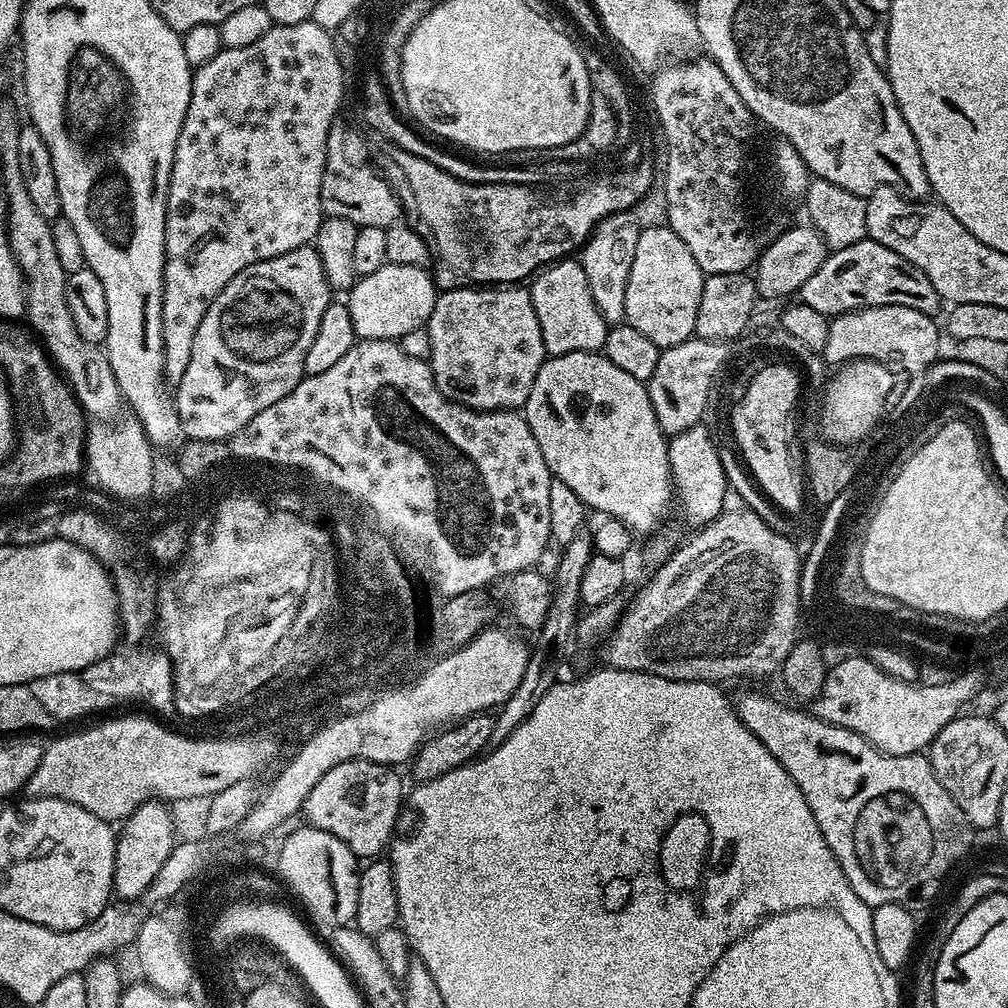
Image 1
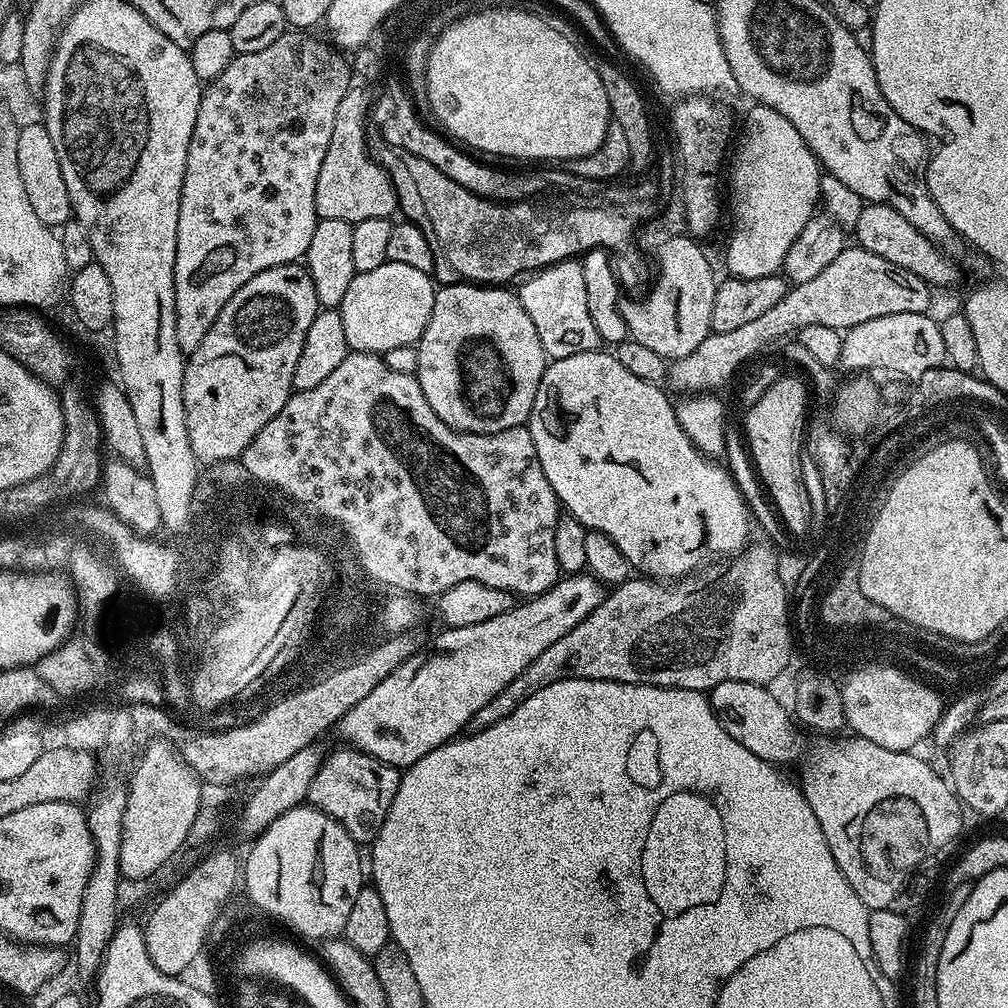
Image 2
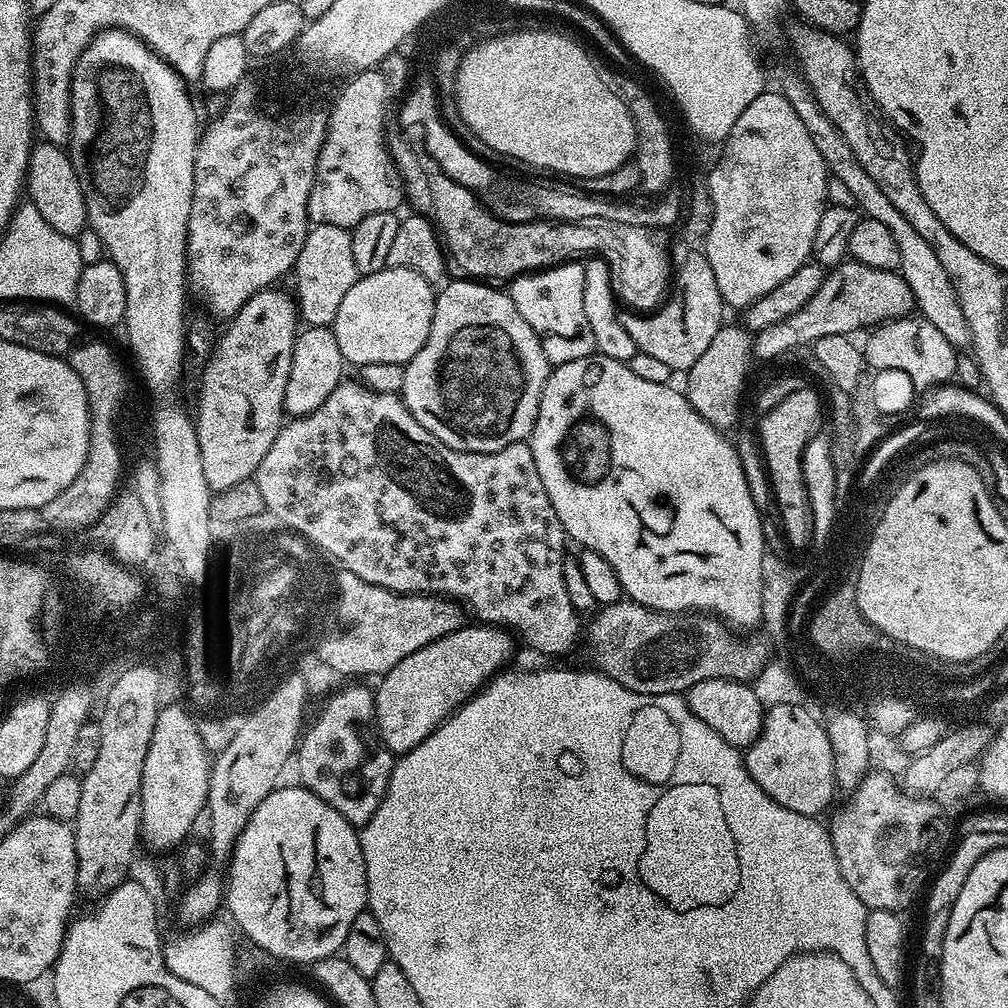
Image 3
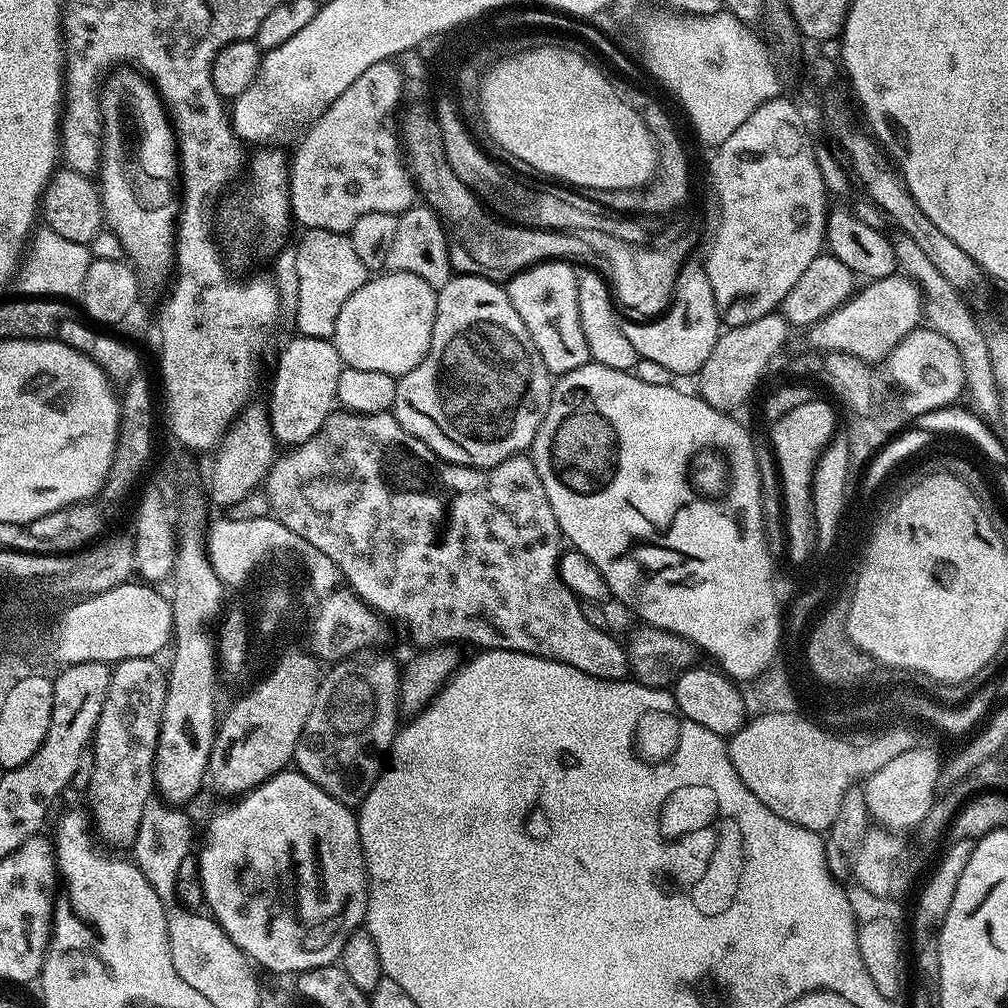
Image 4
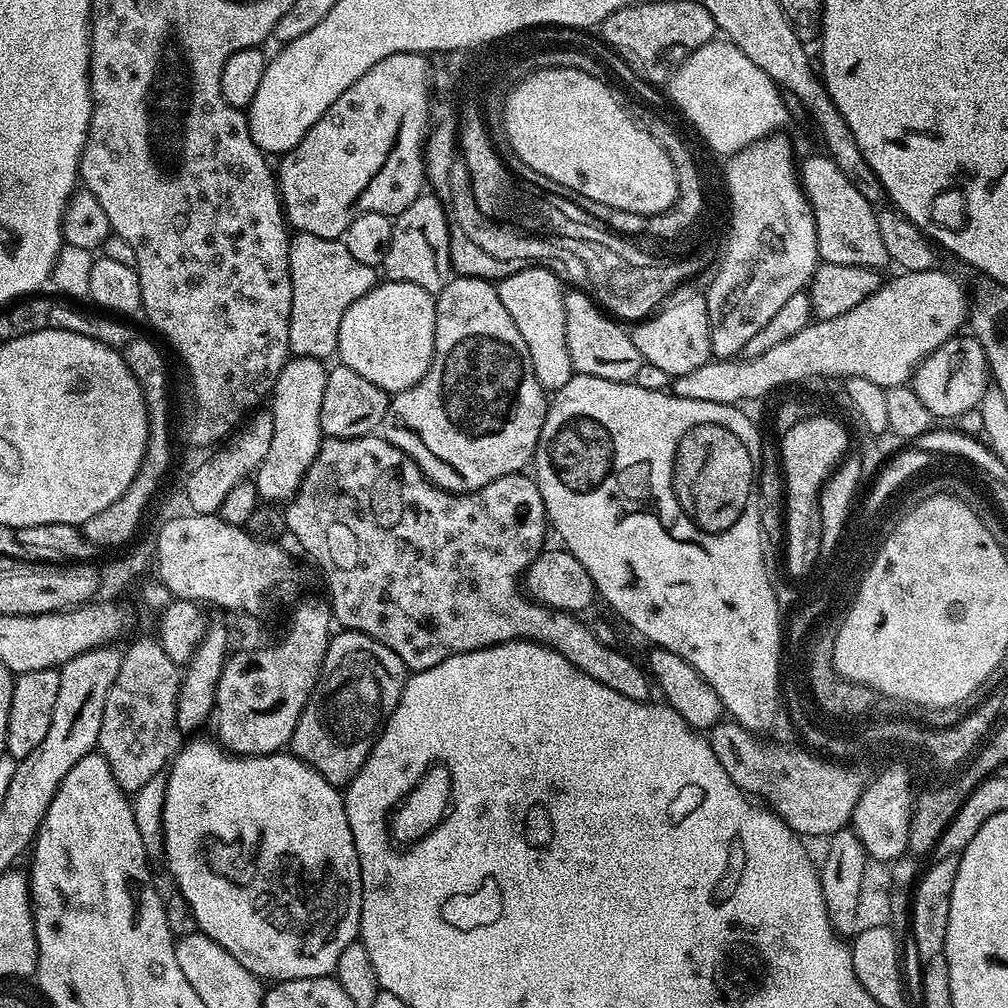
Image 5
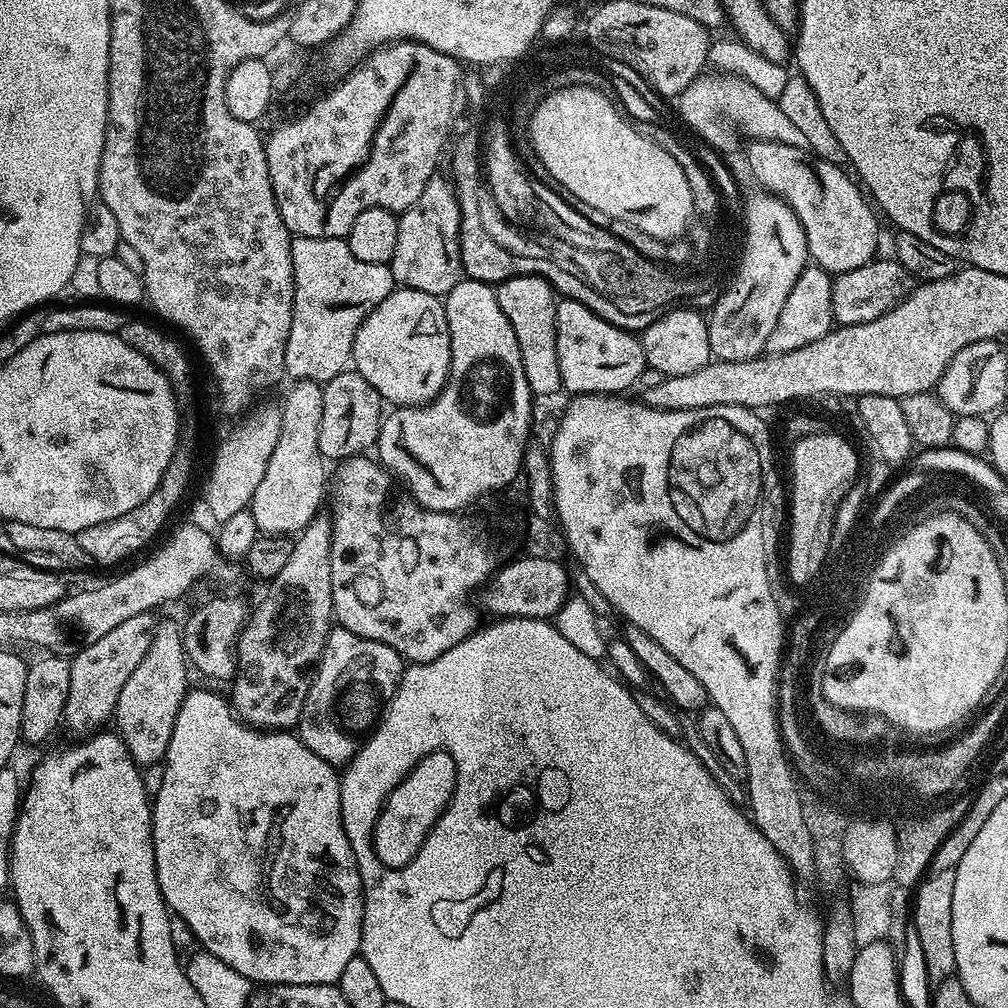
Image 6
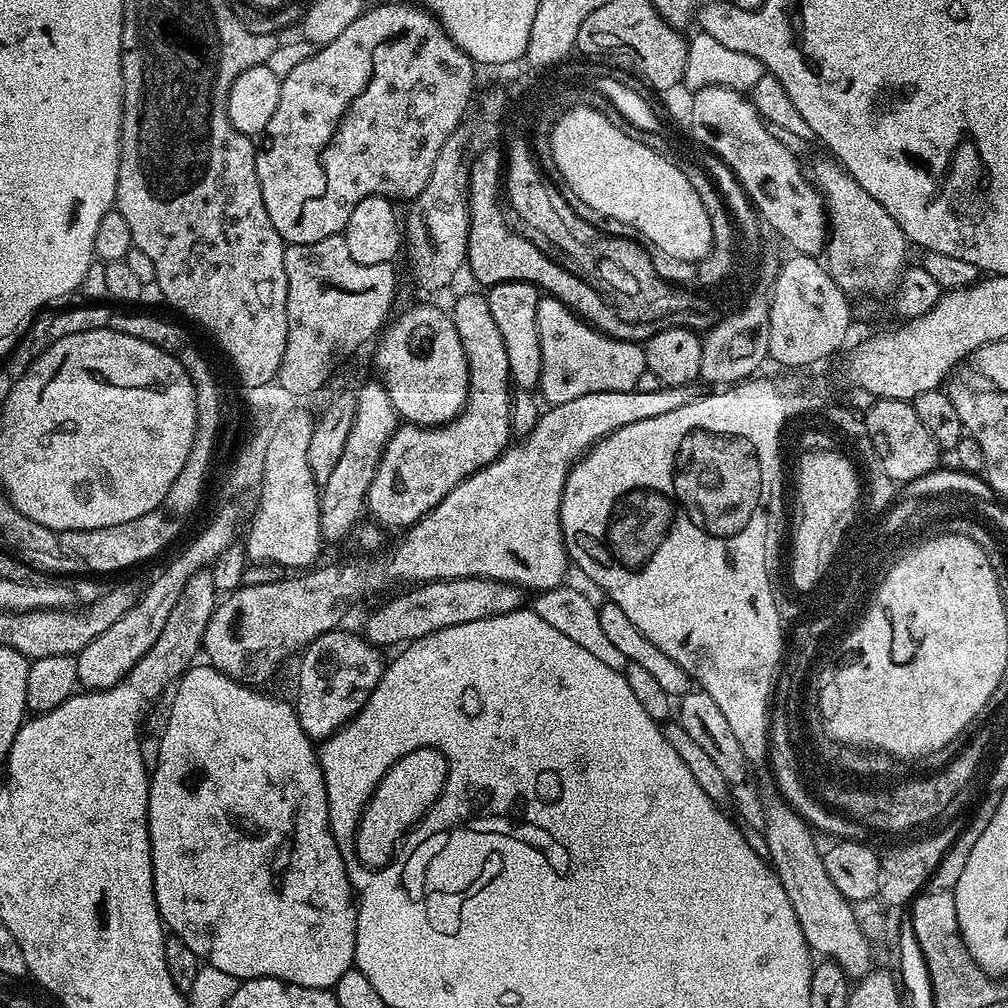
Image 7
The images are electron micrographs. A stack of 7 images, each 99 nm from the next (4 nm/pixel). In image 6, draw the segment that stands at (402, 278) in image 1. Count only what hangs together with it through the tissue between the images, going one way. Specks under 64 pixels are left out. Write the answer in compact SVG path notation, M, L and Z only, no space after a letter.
M397 287L379 306L371 309L368 317L362 322L362 326L354 338L352 364L354 365L355 371L359 372L362 378L366 378L366 382L370 382L370 386L374 386L374 390L378 390L381 401L388 403L389 400L392 406L403 406L406 408L414 408L417 404L429 404L440 393L444 383L448 381L448 371L450 370L450 330L446 326L443 299L438 296L431 296L430 294L422 294L422 290Z

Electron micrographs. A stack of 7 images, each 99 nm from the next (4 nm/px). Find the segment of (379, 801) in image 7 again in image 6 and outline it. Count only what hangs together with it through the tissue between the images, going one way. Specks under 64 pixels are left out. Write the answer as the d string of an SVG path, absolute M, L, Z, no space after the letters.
M432 751L412 767L406 778L388 795L376 819L372 846L378 846L375 856L382 864L398 869L406 866L420 852L429 830L440 820L452 800L456 780L457 768L446 751Z

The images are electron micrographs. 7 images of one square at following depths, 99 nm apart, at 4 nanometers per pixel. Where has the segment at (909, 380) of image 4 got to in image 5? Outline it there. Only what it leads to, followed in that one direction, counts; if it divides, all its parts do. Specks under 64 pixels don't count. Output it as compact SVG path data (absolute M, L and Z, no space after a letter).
M951 336L917 366L910 386L918 394L918 398L922 398L934 418L940 419L941 416L942 419L951 421L967 411L979 409L982 398L990 387L988 359L975 336Z

